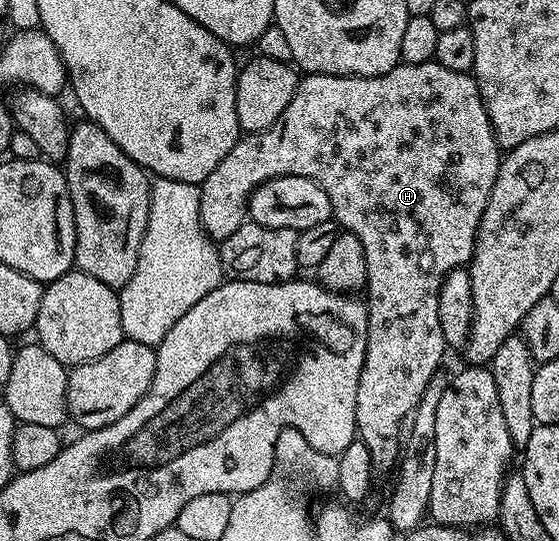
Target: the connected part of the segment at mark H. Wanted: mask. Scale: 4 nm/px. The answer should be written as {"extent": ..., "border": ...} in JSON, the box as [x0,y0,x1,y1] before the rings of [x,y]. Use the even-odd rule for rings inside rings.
{"extent":[200,60,503,474],"border":[[[432,60],[419,65],[399,63],[392,71],[379,77],[337,77],[327,73],[311,73],[303,76],[298,82],[298,89],[292,95],[292,103],[284,107],[284,115],[259,133],[247,133],[239,136],[232,151],[220,159],[220,164],[208,179],[200,186],[200,223],[210,240],[220,243],[236,231],[236,227],[245,225],[248,220],[250,197],[258,186],[277,177],[303,177],[314,181],[328,195],[330,212],[333,220],[345,232],[356,235],[360,243],[364,243],[364,259],[368,267],[366,284],[364,286],[366,310],[368,311],[368,347],[364,355],[364,367],[360,371],[360,387],[356,387],[356,423],[358,424],[357,440],[368,447],[370,467],[375,474],[386,473],[395,468],[400,460],[404,444],[404,429],[398,424],[417,409],[428,383],[439,372],[442,356],[448,352],[444,334],[440,332],[440,311],[438,310],[438,292],[444,279],[453,269],[469,266],[470,256],[474,253],[476,235],[480,227],[480,219],[484,215],[484,207],[488,207],[488,195],[492,195],[492,187],[496,183],[496,175],[502,166],[503,150],[498,147],[498,140],[492,131],[492,123],[488,119],[488,111],[482,102],[482,96],[470,73],[448,71],[439,61]]]}

